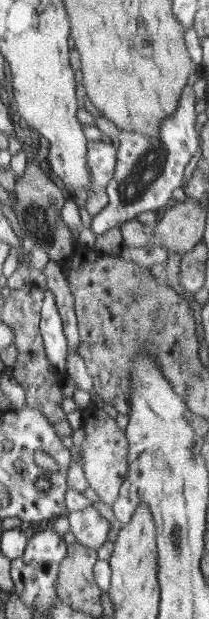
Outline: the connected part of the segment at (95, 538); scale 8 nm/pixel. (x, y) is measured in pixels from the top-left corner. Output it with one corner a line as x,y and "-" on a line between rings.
93,506
73,513
67,512
67,517
71,524
70,531
79,544
97,550
108,541
110,523

